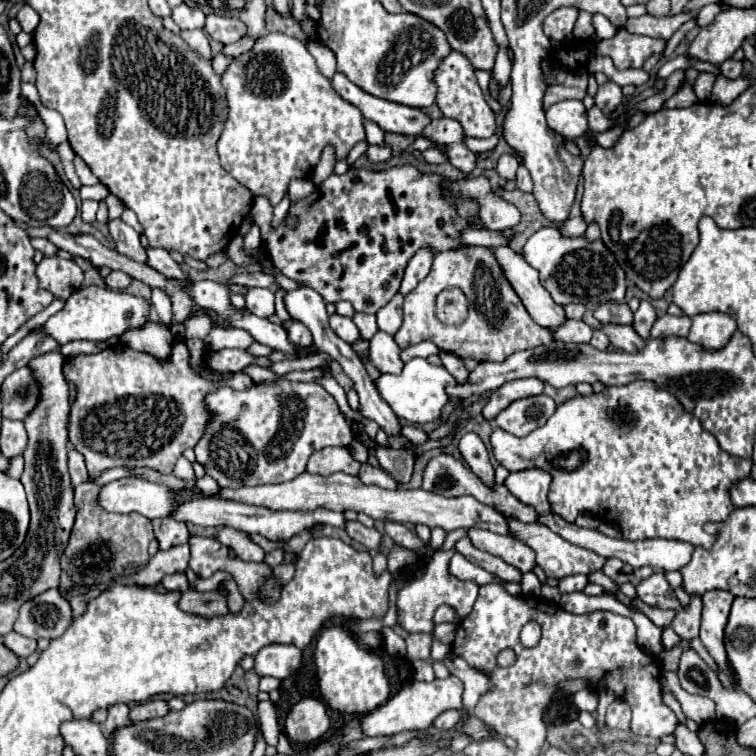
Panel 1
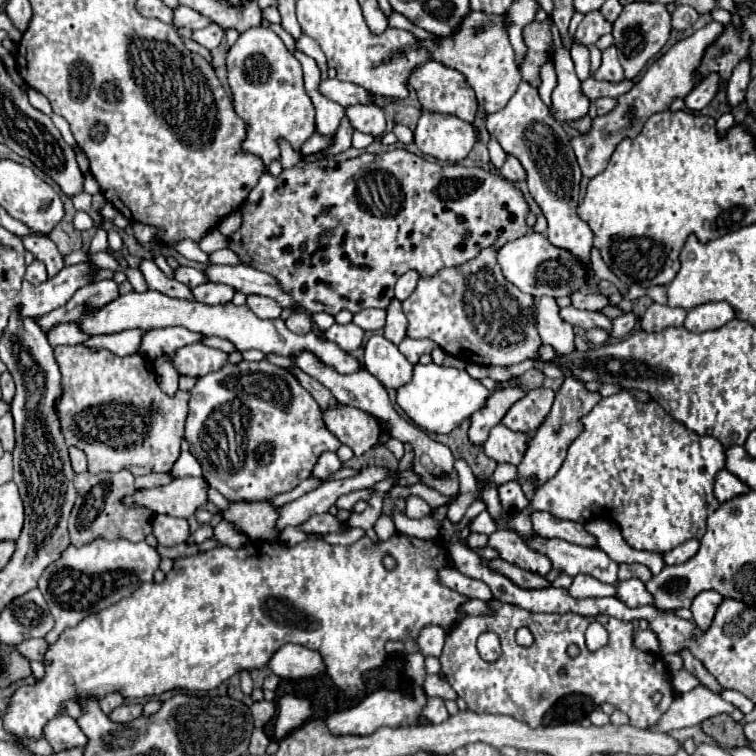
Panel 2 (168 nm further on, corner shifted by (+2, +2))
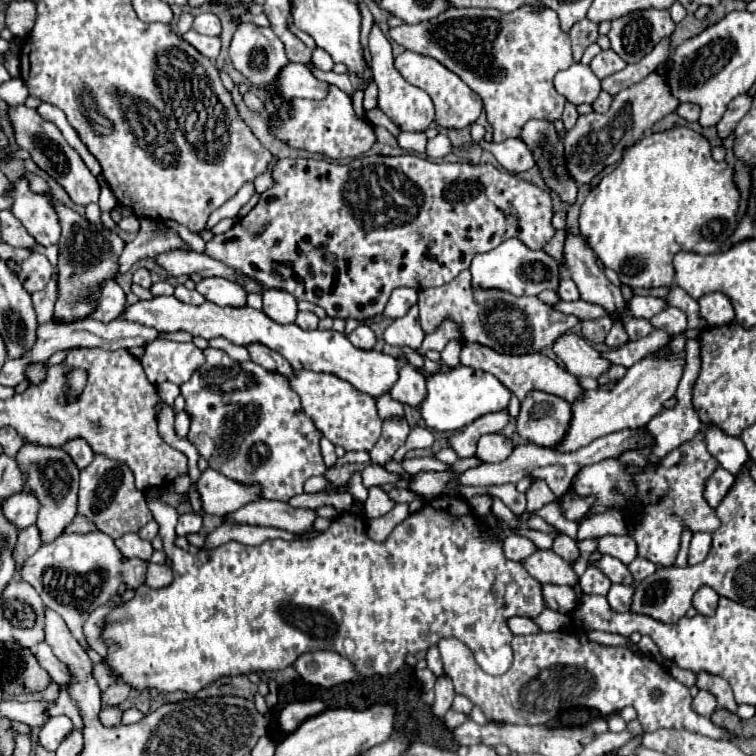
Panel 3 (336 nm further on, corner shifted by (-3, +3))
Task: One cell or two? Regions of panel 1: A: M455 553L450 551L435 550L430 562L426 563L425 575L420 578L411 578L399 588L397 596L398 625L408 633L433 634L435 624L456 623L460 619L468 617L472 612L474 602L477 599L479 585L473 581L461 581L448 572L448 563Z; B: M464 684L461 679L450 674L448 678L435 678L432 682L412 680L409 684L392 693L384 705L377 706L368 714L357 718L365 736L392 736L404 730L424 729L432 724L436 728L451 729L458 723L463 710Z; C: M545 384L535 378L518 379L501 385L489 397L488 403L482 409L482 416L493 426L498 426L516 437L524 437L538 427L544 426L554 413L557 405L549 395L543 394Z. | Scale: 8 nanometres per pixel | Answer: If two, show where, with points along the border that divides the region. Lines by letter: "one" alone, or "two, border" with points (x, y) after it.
A: two, border (460, 618), (447, 604), (441, 604), (432, 615), (432, 620), (435, 623)
B: two, border (461, 711), (456, 709), (444, 710), (433, 723)
C: two, border (542, 394), (513, 400), (490, 421)

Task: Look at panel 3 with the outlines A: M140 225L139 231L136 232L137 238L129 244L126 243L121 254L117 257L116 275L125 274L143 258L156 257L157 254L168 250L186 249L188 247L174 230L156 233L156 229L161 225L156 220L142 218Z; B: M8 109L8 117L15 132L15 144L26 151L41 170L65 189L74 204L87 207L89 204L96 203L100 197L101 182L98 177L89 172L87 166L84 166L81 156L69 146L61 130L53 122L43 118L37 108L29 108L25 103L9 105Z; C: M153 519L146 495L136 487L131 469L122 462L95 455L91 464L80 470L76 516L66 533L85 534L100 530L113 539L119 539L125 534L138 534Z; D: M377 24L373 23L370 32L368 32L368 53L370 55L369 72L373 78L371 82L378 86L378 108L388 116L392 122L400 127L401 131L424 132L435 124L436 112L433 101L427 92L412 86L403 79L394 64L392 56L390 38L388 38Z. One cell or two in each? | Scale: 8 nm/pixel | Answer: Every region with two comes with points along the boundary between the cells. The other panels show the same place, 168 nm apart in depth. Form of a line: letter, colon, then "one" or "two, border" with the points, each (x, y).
A: one
B: one
C: two, border (76, 515), (83, 516), (96, 529)
D: one

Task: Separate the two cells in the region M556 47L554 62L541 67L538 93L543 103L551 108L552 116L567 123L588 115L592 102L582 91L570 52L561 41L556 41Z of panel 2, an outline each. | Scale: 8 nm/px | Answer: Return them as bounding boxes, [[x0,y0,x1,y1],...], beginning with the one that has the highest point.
[[551,41,592,123],[538,63,557,108]]

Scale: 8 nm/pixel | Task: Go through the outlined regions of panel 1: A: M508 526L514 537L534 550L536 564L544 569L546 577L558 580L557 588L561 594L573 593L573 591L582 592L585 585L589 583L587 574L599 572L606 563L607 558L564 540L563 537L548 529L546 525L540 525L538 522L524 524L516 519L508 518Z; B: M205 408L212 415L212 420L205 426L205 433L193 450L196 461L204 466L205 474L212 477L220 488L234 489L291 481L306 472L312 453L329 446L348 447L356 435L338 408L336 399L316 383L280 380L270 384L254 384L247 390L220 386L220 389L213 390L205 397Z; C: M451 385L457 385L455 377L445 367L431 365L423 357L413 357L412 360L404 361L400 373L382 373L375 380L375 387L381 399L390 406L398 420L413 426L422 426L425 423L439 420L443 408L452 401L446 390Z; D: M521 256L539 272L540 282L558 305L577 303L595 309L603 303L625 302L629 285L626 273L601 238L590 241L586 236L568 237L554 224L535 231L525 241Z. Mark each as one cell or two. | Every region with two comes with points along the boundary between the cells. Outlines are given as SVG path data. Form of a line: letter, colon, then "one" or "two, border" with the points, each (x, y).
A: two, border (586, 575), (582, 573), (568, 574), (558, 580)
B: one
C: one
D: one

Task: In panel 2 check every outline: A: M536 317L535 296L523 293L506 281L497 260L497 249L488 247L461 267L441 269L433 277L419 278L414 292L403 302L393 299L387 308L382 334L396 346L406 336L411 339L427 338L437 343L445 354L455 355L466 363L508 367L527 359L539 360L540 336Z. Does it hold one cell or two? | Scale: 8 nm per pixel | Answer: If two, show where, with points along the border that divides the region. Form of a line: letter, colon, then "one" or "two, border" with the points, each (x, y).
A: two, border (401, 302), (402, 310), (408, 322), (407, 335)

